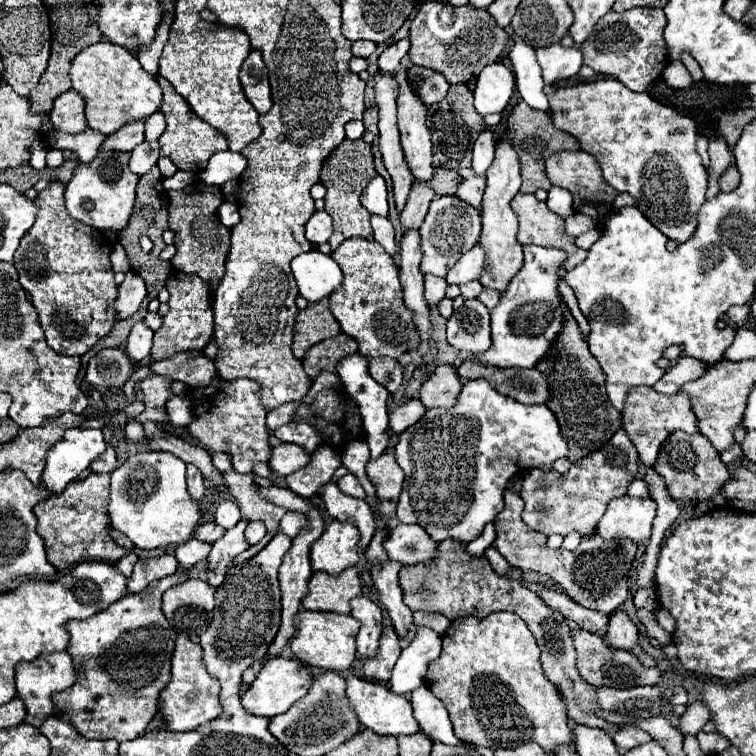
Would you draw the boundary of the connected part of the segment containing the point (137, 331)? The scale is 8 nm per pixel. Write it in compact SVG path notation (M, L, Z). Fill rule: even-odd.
M139 321L133 326L129 340L127 340L127 348L125 348L125 352L129 354L131 360L141 362L151 352L153 335L153 330L144 321Z

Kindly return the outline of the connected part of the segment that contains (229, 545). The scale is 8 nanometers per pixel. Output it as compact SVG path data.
M241 518L233 528L229 528L229 530L225 532L225 536L223 536L221 540L217 540L217 542L213 544L211 554L209 554L209 558L207 558L209 570L213 570L215 574L225 574L227 564L229 564L237 554L241 554L243 550L249 548L247 542L245 542L245 538L243 538L243 532L245 532L247 524L249 524L249 520Z

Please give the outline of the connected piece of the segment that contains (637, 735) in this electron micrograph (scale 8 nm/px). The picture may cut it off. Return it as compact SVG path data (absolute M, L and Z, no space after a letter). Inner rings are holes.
M623 726L621 730L617 730L613 734L613 740L615 744L621 748L621 750L629 750L629 748L635 748L639 744L645 744L651 740L651 736L647 732L643 732L641 728L635 728L635 726Z

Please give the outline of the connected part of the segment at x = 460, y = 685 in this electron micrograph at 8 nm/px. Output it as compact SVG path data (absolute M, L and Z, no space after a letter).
M493 612L487 618L457 618L443 634L443 652L429 666L427 686L445 704L455 736L463 742L489 746L489 748L515 748L525 742L537 742L547 754L553 754L555 746L569 744L573 740L567 708L557 688L545 678L539 662L539 646L527 624L509 612Z

